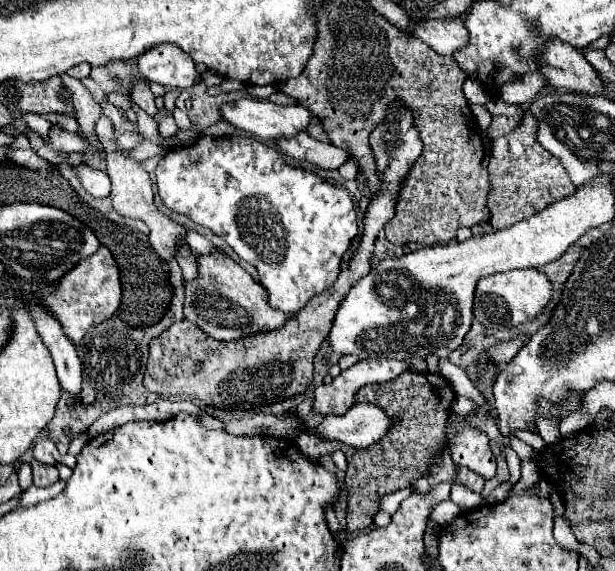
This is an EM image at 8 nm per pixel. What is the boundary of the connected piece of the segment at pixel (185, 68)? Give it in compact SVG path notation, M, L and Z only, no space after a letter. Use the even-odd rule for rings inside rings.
M172 43L150 47L148 51L136 57L136 63L142 77L160 83L168 89L172 87L188 89L196 81L194 61L190 59L190 55L186 55Z

